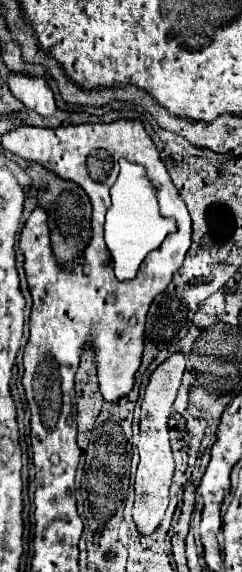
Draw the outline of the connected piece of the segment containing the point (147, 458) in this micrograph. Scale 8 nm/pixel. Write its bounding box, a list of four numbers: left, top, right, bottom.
[132,353,184,535]

